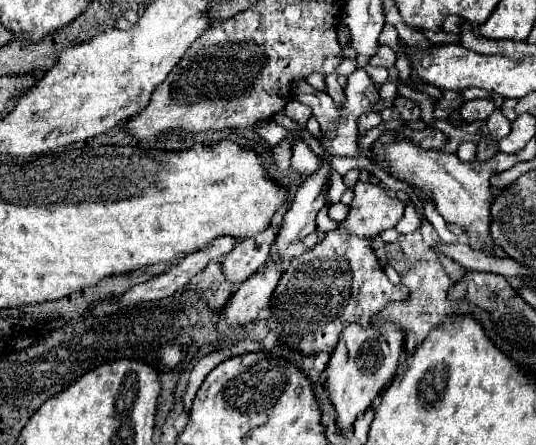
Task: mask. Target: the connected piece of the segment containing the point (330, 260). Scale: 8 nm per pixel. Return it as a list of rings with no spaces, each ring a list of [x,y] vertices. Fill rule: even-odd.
[[[358,181],[354,199],[348,205],[348,217],[338,223],[338,229],[328,231],[314,249],[290,259],[284,275],[280,277],[272,299],[268,327],[280,331],[286,347],[302,353],[332,353],[340,331],[350,323],[370,327],[372,317],[386,309],[388,303],[406,301],[410,291],[402,285],[392,285],[386,277],[370,239],[386,229],[396,227],[404,215],[404,203],[384,193],[380,185]]]

